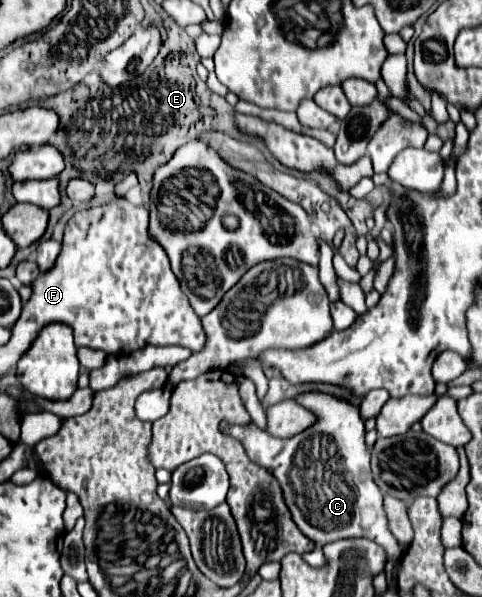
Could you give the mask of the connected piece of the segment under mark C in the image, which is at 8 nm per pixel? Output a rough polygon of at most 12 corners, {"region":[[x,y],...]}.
{"region":[[320,391],[294,437],[221,423],[276,477],[316,545],[402,547],[372,481],[360,407]]}

